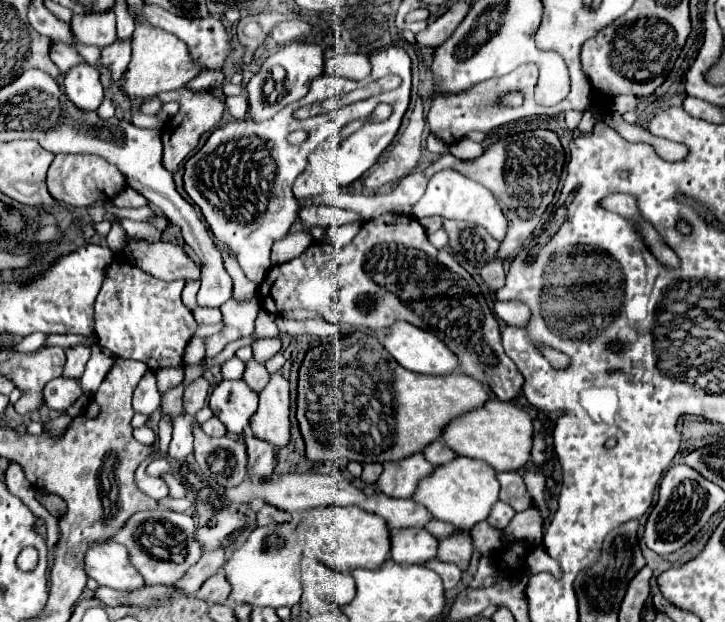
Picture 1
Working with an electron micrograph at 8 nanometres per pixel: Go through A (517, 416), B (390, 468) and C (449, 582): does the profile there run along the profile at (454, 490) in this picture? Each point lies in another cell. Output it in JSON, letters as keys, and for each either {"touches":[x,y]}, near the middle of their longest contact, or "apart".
{"A":{"touches":[478,459]},"B":{"touches":[420,480]},"C":"apart"}

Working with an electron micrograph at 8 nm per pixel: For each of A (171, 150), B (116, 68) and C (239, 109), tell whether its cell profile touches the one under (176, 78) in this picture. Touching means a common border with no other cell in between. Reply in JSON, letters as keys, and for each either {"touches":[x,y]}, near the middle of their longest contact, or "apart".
{"A":{"touches":[170,90]},"B":{"touches":[130,58]},"C":"apart"}

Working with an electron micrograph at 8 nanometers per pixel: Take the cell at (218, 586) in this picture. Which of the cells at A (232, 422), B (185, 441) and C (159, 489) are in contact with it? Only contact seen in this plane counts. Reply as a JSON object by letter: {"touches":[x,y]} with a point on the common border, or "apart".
{"A":"apart","B":"apart","C":"apart"}

